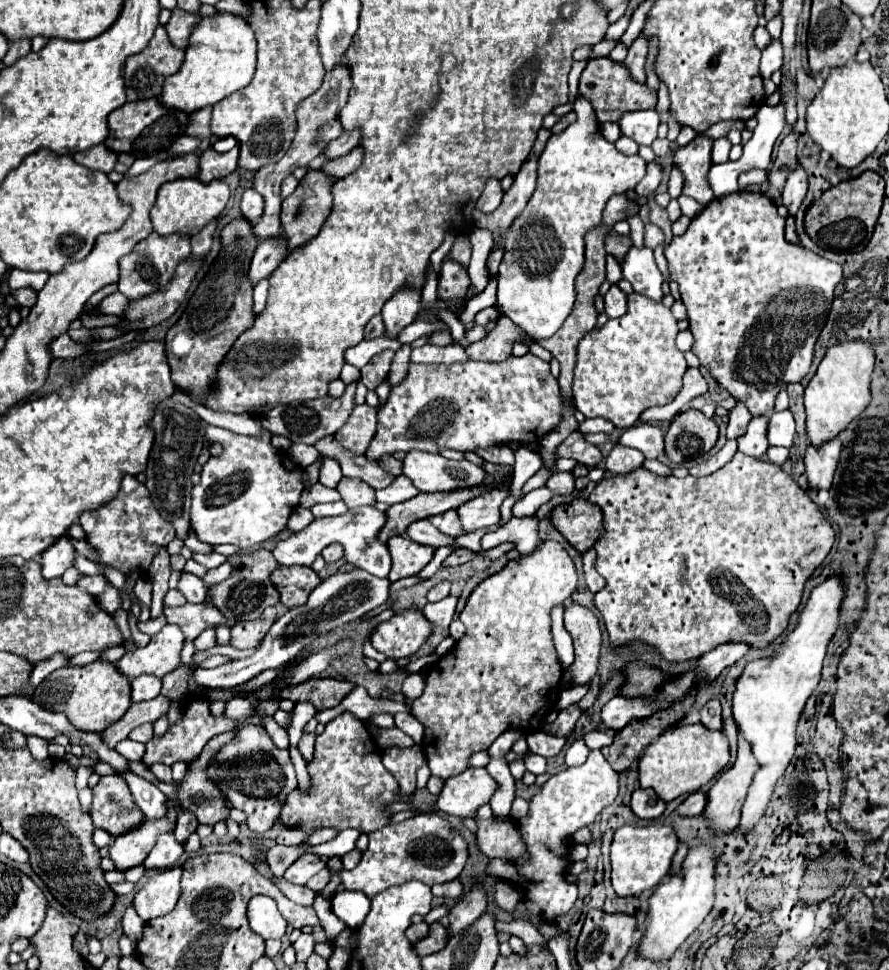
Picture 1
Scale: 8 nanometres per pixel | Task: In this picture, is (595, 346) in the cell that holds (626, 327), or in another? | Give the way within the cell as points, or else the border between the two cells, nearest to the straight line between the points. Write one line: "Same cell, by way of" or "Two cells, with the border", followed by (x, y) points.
Same cell, by way of (623, 333), (612, 328)

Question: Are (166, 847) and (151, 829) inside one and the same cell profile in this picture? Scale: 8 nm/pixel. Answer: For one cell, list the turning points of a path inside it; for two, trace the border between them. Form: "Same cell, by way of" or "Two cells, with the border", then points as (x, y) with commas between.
Two cells, with the border (144, 863), (152, 848), (156, 846), (158, 838), (164, 834), (173, 833)

